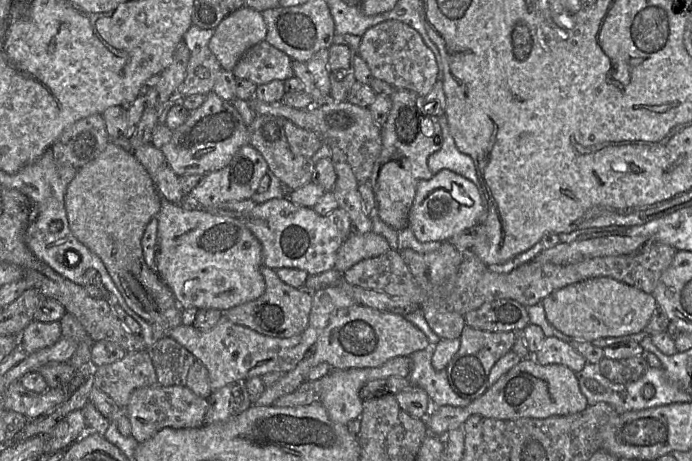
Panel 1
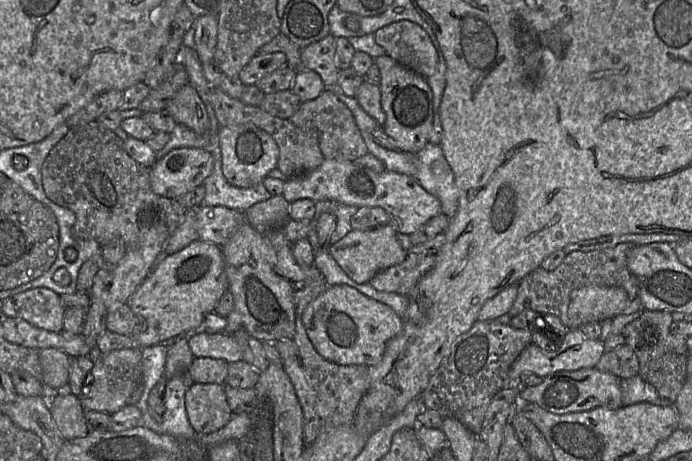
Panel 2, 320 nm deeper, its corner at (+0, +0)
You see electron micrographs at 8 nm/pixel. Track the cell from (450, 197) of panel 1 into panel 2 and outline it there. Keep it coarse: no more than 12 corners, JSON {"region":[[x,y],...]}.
{"region":[[324,159],[285,181],[289,202],[381,207],[412,235],[442,213],[410,175]]}

